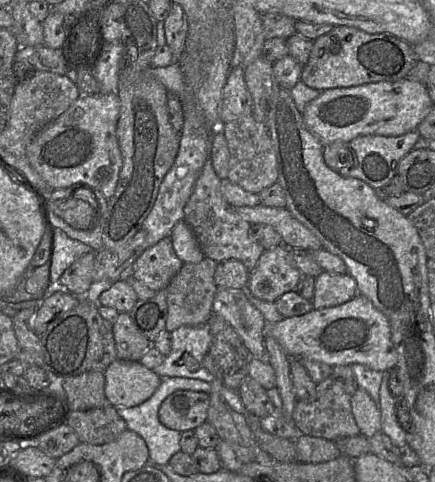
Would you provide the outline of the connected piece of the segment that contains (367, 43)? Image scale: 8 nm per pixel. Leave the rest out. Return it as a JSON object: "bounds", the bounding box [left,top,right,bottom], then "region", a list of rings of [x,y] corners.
{"bounds":[300,26,417,92],"region":[[[335,26],[329,33],[313,40],[300,81],[321,92],[368,83],[395,82],[406,78],[417,61],[412,46],[391,34],[368,34],[354,27]]]}

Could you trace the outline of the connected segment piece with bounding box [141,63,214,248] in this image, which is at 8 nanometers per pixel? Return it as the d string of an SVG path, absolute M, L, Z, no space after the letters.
M177 63L167 67L148 68L146 72L160 81L168 92L178 96L183 111L183 127L180 132L179 149L175 161L163 178L152 210L144 220L141 229L146 233L146 248L169 237L175 225L184 218L184 207L189 200L202 168L207 159L211 158L212 136L201 108L192 88L186 83Z

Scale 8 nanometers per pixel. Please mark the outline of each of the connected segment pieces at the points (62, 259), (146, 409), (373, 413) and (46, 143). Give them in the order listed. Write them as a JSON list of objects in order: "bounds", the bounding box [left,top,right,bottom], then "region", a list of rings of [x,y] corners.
[{"bounds":[46,226,96,296],"region":[[[55,226],[54,234],[54,252],[50,262],[50,284],[46,290],[46,296],[52,295],[58,289],[63,289],[59,284],[59,279],[72,263],[84,254],[96,252],[90,246],[71,239]]]},{"bounds":[115,377,212,465],"region":[[[184,377],[162,378],[159,387],[153,395],[136,407],[115,407],[118,415],[127,424],[127,429],[137,433],[146,443],[149,450],[149,461],[152,464],[166,465],[170,458],[181,451],[180,435],[181,432],[165,427],[158,419],[158,410],[163,400],[177,390],[192,390],[206,392],[210,395],[212,384],[200,379],[190,379]]]},{"bounds":[351,387,381,438],"region":[[[358,387],[351,398],[352,413],[360,429],[360,435],[367,438],[381,431],[381,411],[371,396]]]},{"bounds":[27,93,123,198],"region":[[[117,93],[81,95],[57,119],[44,126],[27,145],[30,165],[51,189],[83,184],[101,192],[105,198],[111,198],[123,165],[116,136],[119,115]]]}]

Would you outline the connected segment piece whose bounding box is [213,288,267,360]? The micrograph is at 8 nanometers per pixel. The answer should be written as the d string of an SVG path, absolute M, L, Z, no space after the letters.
M218 288L213 314L226 320L238 333L251 357L267 360L265 318L249 301L246 289Z

